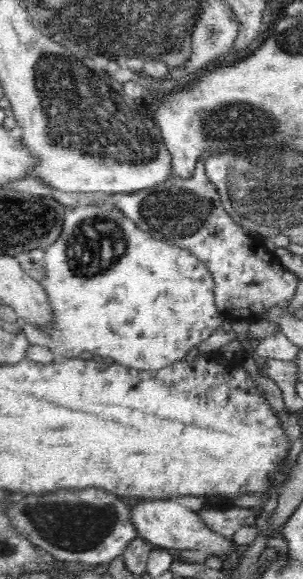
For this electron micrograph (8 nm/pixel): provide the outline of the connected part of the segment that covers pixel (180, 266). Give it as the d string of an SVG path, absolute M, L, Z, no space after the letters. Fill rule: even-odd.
M80 207L67 211L62 235L44 250L44 275L38 282L47 296L50 320L26 323L22 327L29 345L45 347L52 355L65 358L78 358L84 351L90 351L128 367L158 369L183 359L224 320L230 320L214 306L212 274L194 255L149 237L138 224L118 215L114 207Z

